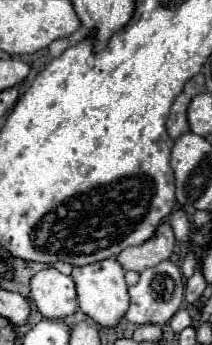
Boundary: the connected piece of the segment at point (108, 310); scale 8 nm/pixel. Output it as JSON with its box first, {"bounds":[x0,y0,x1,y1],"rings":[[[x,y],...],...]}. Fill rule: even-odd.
{"bounds":[73,260,129,328],"rings":[[[103,260],[101,264],[89,264],[85,268],[73,268],[73,280],[77,284],[79,308],[91,316],[103,328],[115,328],[129,308],[129,292],[123,278],[123,268],[117,260]]]}

